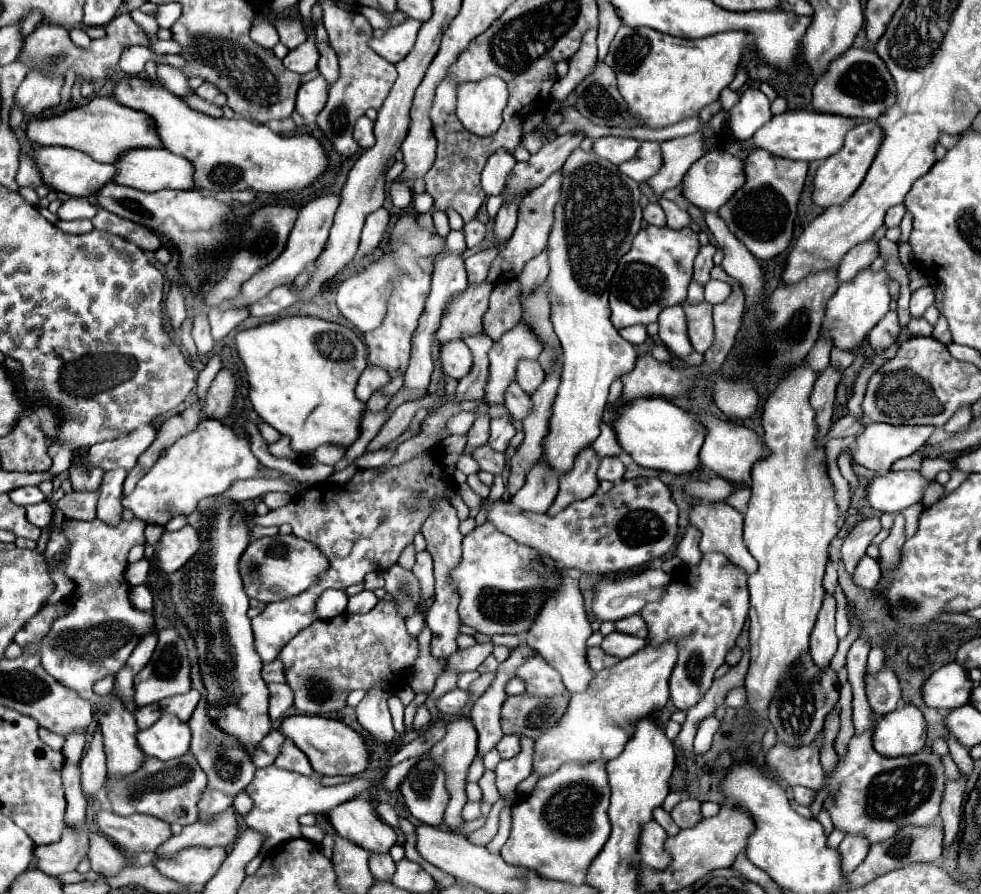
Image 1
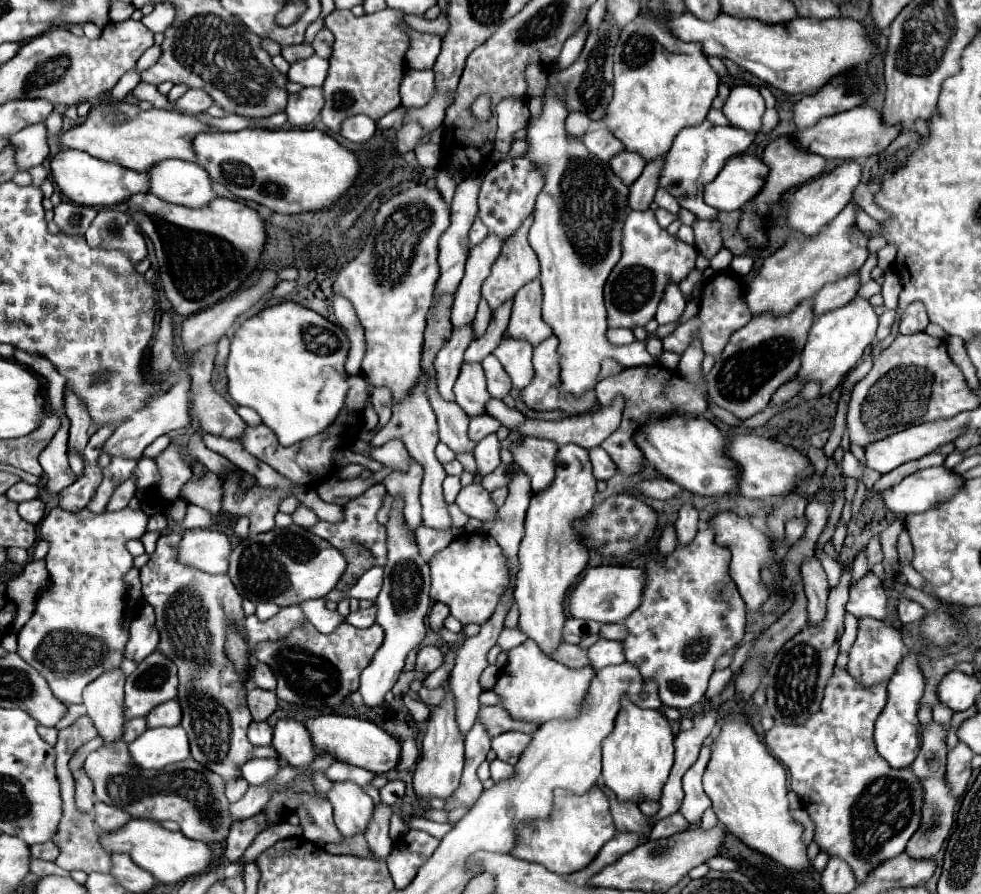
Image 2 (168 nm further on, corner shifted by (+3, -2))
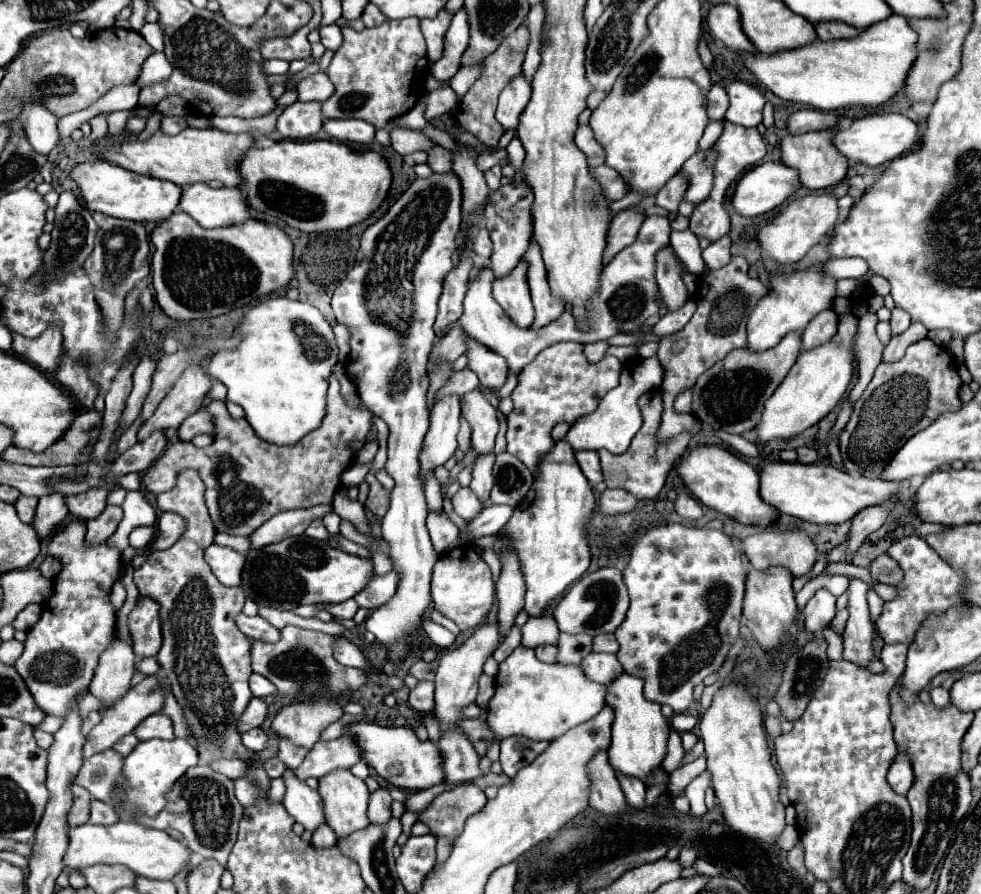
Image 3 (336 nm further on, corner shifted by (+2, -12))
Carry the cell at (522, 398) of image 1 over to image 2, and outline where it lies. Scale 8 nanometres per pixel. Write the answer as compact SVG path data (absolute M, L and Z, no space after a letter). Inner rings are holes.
M488 355L482 361L482 367L484 367L486 379L488 379L488 393L500 401L504 397L508 397L512 391L512 383L510 383L510 377L506 375L506 371L502 369L502 365L498 363L498 359L494 355Z

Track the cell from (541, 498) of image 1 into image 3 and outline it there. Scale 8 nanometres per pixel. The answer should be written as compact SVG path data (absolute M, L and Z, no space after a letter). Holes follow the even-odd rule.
M555 343L543 349L535 361L519 373L519 385L511 395L515 407L507 417L507 451L535 471L539 457L553 447L553 425L561 421L575 423L579 417L593 413L603 395L619 385L621 369L623 363L611 355L605 355L597 363L589 363L583 355L581 343Z

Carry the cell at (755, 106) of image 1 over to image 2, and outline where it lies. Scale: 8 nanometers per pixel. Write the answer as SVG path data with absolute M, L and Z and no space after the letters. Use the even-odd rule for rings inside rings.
M750 85L734 87L722 111L732 127L744 129L746 133L754 135L762 131L762 115L766 107L764 107L764 97L756 87Z

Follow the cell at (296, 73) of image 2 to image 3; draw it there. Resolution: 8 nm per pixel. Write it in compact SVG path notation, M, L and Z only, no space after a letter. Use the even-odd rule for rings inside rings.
M317 73L313 77L307 77L297 85L299 101L323 103L323 101L327 101L327 97L331 97L331 93L335 93L335 87L331 85L331 79L325 73Z

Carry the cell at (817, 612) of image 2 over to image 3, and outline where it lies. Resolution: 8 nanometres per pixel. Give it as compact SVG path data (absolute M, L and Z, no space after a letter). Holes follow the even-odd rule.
M763 529L761 533L755 533L755 535L747 537L747 539L743 539L741 545L743 545L743 553L749 559L753 569L765 571L769 567L785 567L795 577L809 575L813 563L817 561L817 555L819 555L813 541L805 535L805 531L797 531L797 529L787 531L787 533L779 533L775 529Z

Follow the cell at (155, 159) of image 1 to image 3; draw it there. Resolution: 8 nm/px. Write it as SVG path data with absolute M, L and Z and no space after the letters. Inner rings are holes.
M205 183L183 187L177 209L189 213L205 229L237 225L251 219L247 195L239 187L213 189Z

